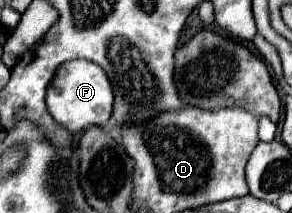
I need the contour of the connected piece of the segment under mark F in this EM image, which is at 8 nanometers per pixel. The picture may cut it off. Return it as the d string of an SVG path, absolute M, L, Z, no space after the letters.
M83 58L61 64L47 92L47 108L51 116L73 134L83 132L89 126L105 126L113 110L113 88L105 70Z

